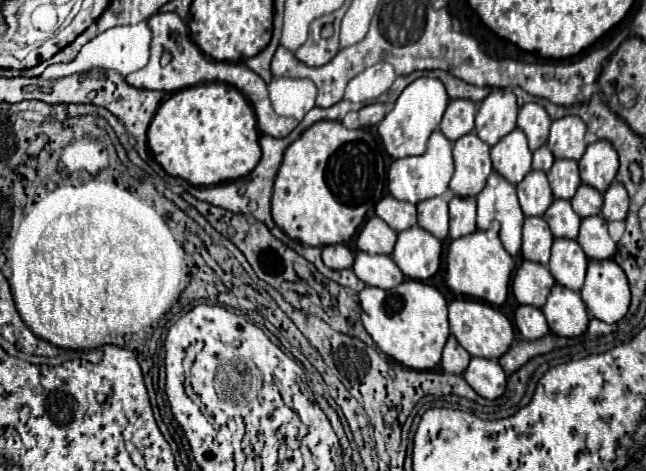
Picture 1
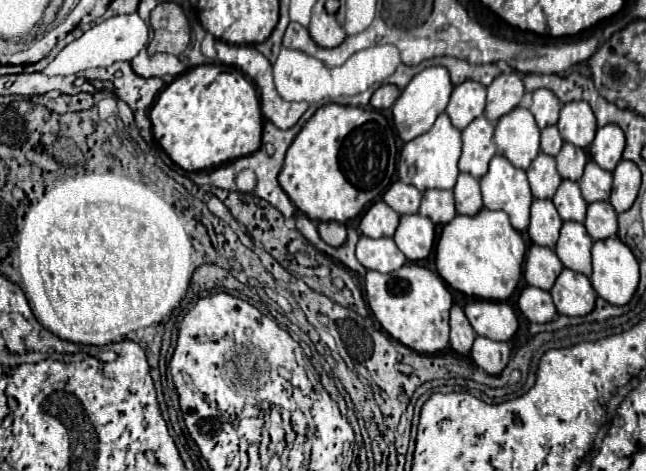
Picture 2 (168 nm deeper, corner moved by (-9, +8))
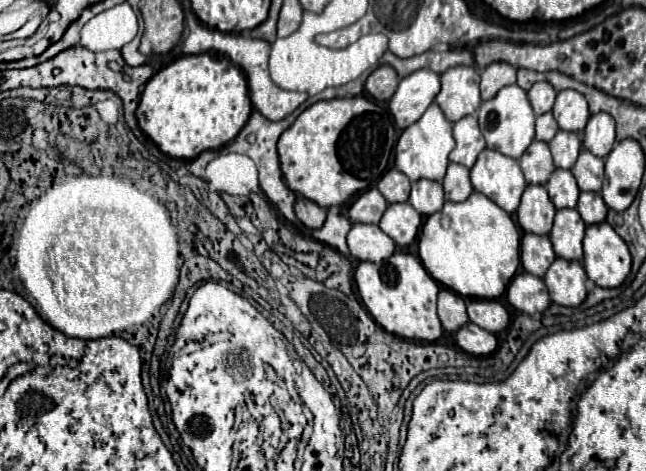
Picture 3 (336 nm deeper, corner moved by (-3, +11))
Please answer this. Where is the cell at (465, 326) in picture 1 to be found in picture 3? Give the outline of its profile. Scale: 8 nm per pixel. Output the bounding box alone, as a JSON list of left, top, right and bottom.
[467,299,509,333]

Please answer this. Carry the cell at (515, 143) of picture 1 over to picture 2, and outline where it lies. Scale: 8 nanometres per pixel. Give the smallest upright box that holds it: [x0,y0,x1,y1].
[495,108,539,170]

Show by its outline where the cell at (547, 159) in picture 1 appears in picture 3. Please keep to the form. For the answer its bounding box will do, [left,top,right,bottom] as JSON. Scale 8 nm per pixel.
[535,113,559,143]

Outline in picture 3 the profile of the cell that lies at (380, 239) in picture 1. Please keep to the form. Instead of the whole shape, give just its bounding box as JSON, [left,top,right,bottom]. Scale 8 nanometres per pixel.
[349,189,387,223]

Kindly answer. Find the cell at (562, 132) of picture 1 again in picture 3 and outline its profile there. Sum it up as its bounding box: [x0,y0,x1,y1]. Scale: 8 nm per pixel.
[551,89,591,133]

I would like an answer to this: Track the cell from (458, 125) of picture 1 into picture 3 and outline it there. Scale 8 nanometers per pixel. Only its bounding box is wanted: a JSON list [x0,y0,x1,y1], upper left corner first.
[435,65,481,123]

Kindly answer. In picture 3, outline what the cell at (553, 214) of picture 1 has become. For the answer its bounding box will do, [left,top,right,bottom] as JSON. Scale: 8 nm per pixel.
[547,169,579,209]

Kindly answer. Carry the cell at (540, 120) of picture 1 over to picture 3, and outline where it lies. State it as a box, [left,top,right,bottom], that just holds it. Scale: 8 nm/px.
[529,81,557,115]

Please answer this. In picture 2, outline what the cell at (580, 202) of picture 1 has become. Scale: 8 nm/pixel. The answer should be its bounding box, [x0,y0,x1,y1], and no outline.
[579,160,613,202]

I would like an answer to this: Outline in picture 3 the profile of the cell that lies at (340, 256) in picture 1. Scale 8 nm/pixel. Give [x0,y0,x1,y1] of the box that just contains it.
[295,195,325,229]

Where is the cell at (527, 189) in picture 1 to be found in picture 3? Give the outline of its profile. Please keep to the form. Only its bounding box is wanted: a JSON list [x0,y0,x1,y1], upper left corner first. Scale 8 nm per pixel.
[519,141,555,185]

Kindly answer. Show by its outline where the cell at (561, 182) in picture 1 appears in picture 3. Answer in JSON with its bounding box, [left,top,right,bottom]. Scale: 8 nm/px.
[549,131,581,169]

